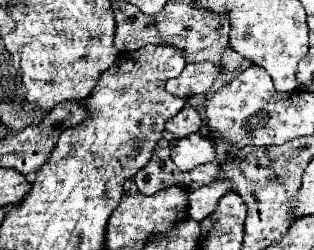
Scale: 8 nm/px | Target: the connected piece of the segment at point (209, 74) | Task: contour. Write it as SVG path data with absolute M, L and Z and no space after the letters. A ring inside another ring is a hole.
M210 61L188 63L178 77L166 81L166 91L182 99L186 99L188 93L194 93L194 99L186 99L186 101L196 103L196 99L206 95L206 91L214 85L220 73L222 73L222 65L214 65Z

